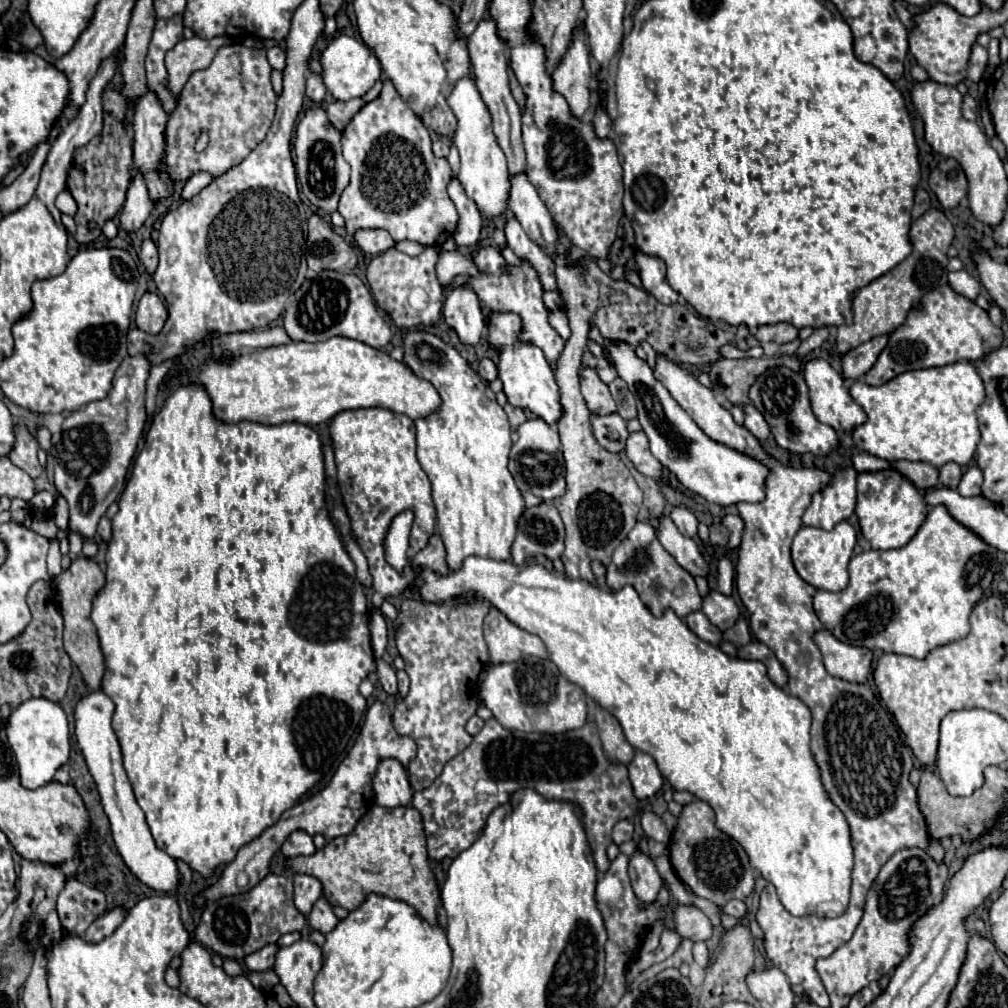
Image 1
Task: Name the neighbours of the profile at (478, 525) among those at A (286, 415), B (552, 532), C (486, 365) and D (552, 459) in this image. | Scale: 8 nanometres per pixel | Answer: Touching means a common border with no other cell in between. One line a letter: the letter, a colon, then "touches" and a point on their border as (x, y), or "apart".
A: touches (432, 385)
B: touches (516, 534)
C: touches (480, 377)
D: touches (510, 471)

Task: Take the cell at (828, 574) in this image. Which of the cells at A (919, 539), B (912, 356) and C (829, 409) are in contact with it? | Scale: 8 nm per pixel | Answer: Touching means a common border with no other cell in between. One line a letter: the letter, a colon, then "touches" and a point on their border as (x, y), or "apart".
A: touches (846, 584)
B: apart
C: apart

